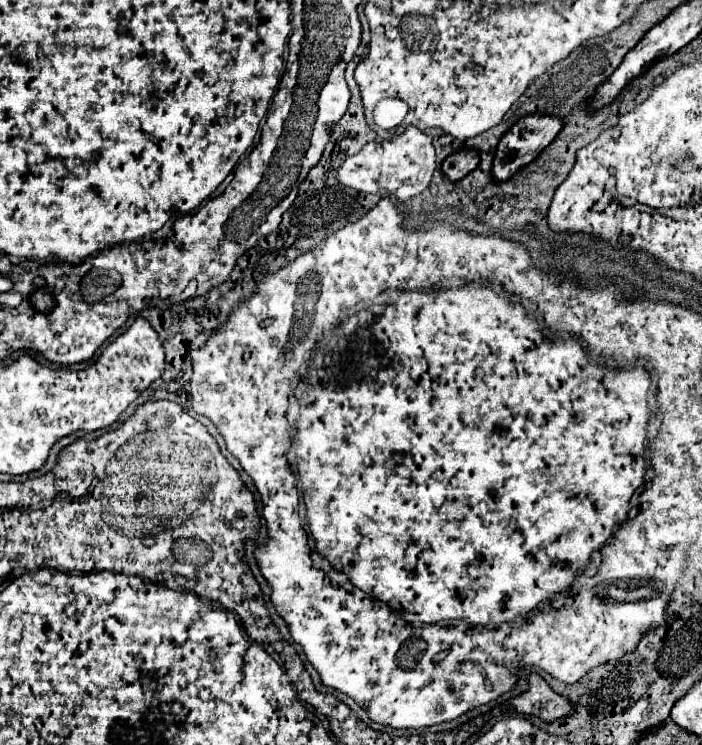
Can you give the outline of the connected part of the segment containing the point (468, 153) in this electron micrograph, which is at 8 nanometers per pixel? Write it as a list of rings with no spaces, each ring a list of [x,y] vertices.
[[[462,150],[462,152],[448,156],[442,162],[442,170],[450,180],[456,182],[456,180],[462,180],[468,172],[472,172],[478,166],[478,162],[480,162],[480,158],[474,150]]]

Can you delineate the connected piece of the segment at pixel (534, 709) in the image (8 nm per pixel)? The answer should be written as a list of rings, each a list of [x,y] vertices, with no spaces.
[[[536,672],[528,674],[528,690],[514,698],[514,708],[526,716],[538,716],[542,722],[554,722],[572,712],[570,702],[556,694]]]

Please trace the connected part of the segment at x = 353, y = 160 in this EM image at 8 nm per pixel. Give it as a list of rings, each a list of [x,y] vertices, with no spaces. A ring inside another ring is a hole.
[[[408,126],[408,130],[392,140],[384,142],[368,142],[356,156],[350,156],[344,160],[344,164],[338,170],[338,180],[354,190],[360,192],[386,192],[398,198],[400,202],[410,200],[412,196],[424,192],[430,184],[432,172],[434,172],[434,146],[430,136],[422,134],[416,126]]]

